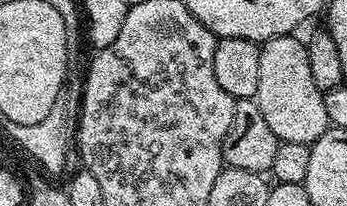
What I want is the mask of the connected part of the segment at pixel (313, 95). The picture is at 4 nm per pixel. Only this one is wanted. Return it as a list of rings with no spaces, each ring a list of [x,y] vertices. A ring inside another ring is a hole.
[[[285,34],[261,43],[260,84],[256,87],[256,101],[264,121],[271,126],[272,132],[276,132],[279,142],[309,146],[331,129],[323,93],[316,88],[316,80],[312,80],[306,44],[301,37]]]

